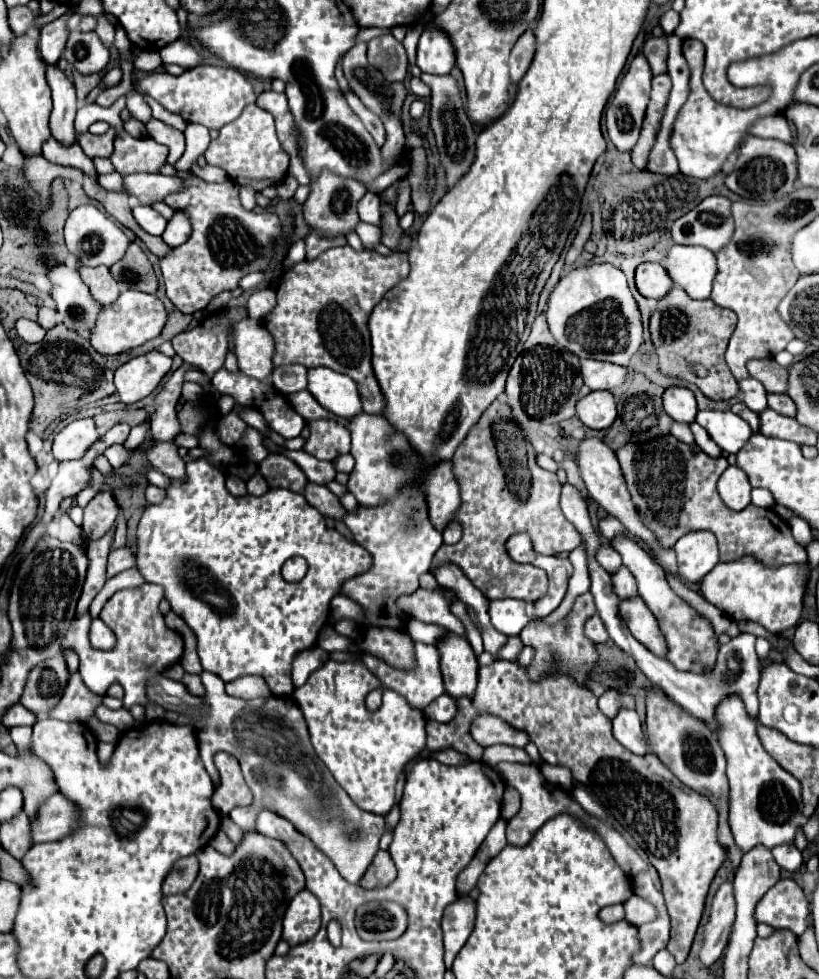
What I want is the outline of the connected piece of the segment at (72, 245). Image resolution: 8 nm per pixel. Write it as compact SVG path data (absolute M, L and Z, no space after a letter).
M80 205L74 211L70 211L64 225L64 239L66 239L68 251L76 255L82 265L90 265L90 267L96 267L96 265L112 267L124 257L126 249L130 247L130 239L124 235L124 231L94 205Z

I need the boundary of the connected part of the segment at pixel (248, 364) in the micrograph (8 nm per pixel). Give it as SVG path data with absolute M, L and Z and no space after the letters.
M244 319L234 327L234 353L244 375L266 381L274 371L274 337L256 319Z

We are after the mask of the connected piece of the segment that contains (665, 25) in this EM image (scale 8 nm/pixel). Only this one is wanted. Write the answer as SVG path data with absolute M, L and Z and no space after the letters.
M668 9L664 15L662 15L662 19L660 19L660 25L662 25L662 29L664 29L664 33L674 33L674 29L678 27L678 23L680 23L680 15L674 11L674 9Z

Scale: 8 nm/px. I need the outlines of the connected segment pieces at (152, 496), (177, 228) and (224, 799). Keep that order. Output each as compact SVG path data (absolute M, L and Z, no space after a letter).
M148 485L148 489L146 489L146 501L148 501L150 505L160 503L164 497L166 497L166 489L160 489L160 487L156 487L156 485Z
M174 211L174 215L170 217L168 225L166 225L166 231L162 233L164 241L172 247L178 247L182 245L188 237L190 237L190 231L192 231L192 225L190 225L190 215L184 213L184 211Z
M218 751L214 755L214 763L216 763L220 777L222 777L222 783L212 797L212 805L216 807L216 811L222 815L228 815L238 805L250 805L252 793L242 777L238 759L230 753Z

